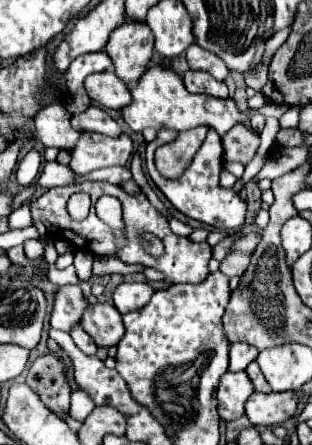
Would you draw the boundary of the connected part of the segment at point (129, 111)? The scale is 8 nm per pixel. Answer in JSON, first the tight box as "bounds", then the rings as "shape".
{"bounds":[122,66,244,136],"shape":[[[162,66],[148,68],[146,74],[138,80],[138,84],[130,90],[130,94],[132,94],[132,104],[122,108],[122,116],[134,132],[142,132],[146,128],[154,128],[154,130],[170,128],[182,132],[204,124],[216,128],[216,132],[224,136],[244,116],[232,98],[222,100],[222,98],[212,98],[208,94],[190,94],[184,88],[182,76],[178,76],[172,68],[162,68]]]}

